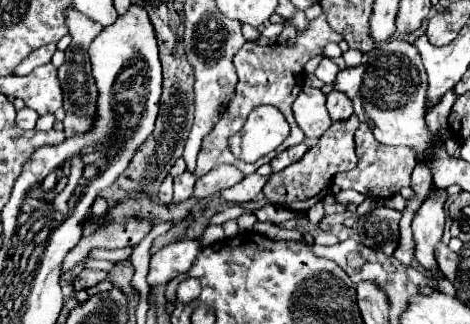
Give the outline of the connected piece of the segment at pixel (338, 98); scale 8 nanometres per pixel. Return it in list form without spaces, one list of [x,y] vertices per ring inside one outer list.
[[[333,90],[327,96],[327,112],[333,122],[343,122],[353,116],[353,106],[351,106],[349,98],[345,98],[345,94],[339,94],[337,90]]]

